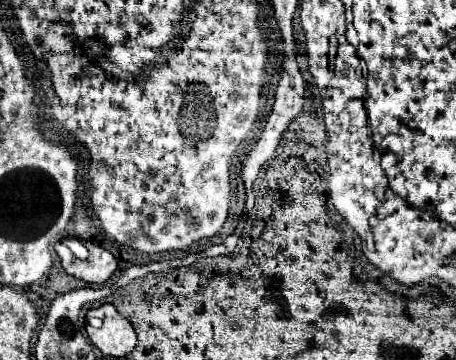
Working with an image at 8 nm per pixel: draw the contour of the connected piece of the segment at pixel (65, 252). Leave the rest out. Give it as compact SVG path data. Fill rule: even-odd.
M61 242L55 244L55 250L57 250L59 258L61 258L63 270L67 274L79 278L79 280L89 282L89 284L107 282L113 276L113 272L117 270L117 258L109 250L105 250L105 248L101 248L101 246L93 244L93 242L83 242L83 244L91 254L89 260L85 260L85 262L77 260L73 256L73 252L65 244L61 244Z

